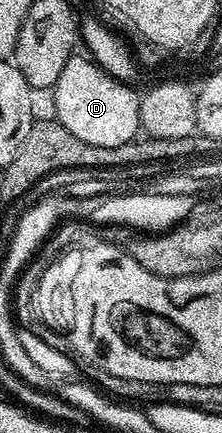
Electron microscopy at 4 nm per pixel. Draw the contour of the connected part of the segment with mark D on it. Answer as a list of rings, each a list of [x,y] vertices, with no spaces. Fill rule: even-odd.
[[[76,56],[65,64],[57,84],[54,117],[73,136],[85,140],[85,144],[97,144],[97,148],[117,148],[117,144],[136,141],[140,133],[138,93],[130,85],[117,81],[107,75],[95,61],[87,56]],[[136,133],[136,134],[135,134]]]

